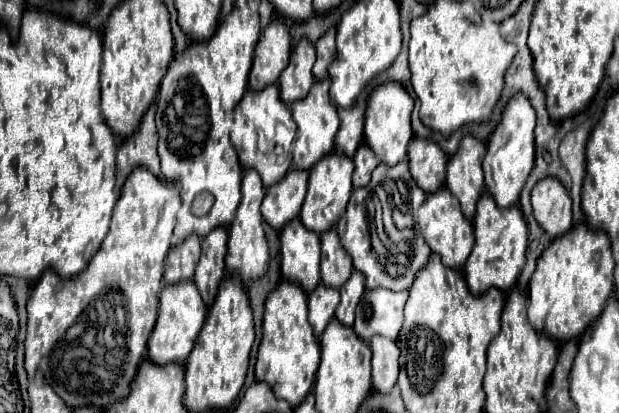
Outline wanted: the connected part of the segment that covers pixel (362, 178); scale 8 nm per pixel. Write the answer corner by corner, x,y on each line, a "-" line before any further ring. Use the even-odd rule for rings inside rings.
361,144
361,148
357,148
355,156
353,156
353,162
355,162
355,172
353,172
353,188
361,188
361,186
367,186
369,184
369,178
371,178
371,172
377,168
379,160
377,156
373,154
373,150
367,146
367,144

